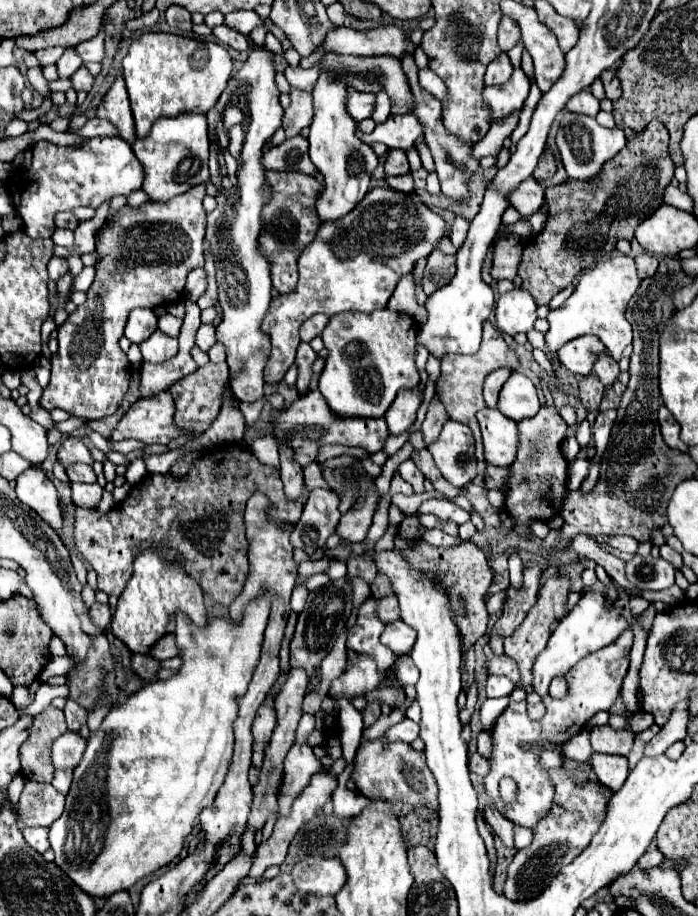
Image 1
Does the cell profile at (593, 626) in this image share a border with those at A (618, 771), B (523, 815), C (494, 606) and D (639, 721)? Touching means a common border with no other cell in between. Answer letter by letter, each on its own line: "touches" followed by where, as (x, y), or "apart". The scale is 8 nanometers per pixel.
A: apart
B: touches (595, 651)
C: apart
D: apart

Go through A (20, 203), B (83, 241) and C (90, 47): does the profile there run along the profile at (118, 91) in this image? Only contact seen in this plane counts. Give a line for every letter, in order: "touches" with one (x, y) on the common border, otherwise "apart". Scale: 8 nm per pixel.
A: touches (124, 139)
B: apart
C: apart

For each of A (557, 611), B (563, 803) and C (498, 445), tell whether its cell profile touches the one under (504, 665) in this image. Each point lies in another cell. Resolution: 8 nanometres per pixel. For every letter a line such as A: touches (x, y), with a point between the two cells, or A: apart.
A: touches (517, 669)
B: apart
C: apart

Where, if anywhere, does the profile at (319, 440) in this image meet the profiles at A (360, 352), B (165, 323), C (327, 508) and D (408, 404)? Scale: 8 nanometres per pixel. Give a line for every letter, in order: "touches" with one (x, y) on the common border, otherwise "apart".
A: touches (342, 415)
B: apart
C: apart
D: touches (386, 425)

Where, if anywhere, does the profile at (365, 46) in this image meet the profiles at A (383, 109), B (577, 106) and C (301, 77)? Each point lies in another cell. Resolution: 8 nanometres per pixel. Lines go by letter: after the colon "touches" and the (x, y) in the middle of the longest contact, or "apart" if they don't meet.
A: apart
B: apart
C: touches (308, 68)

